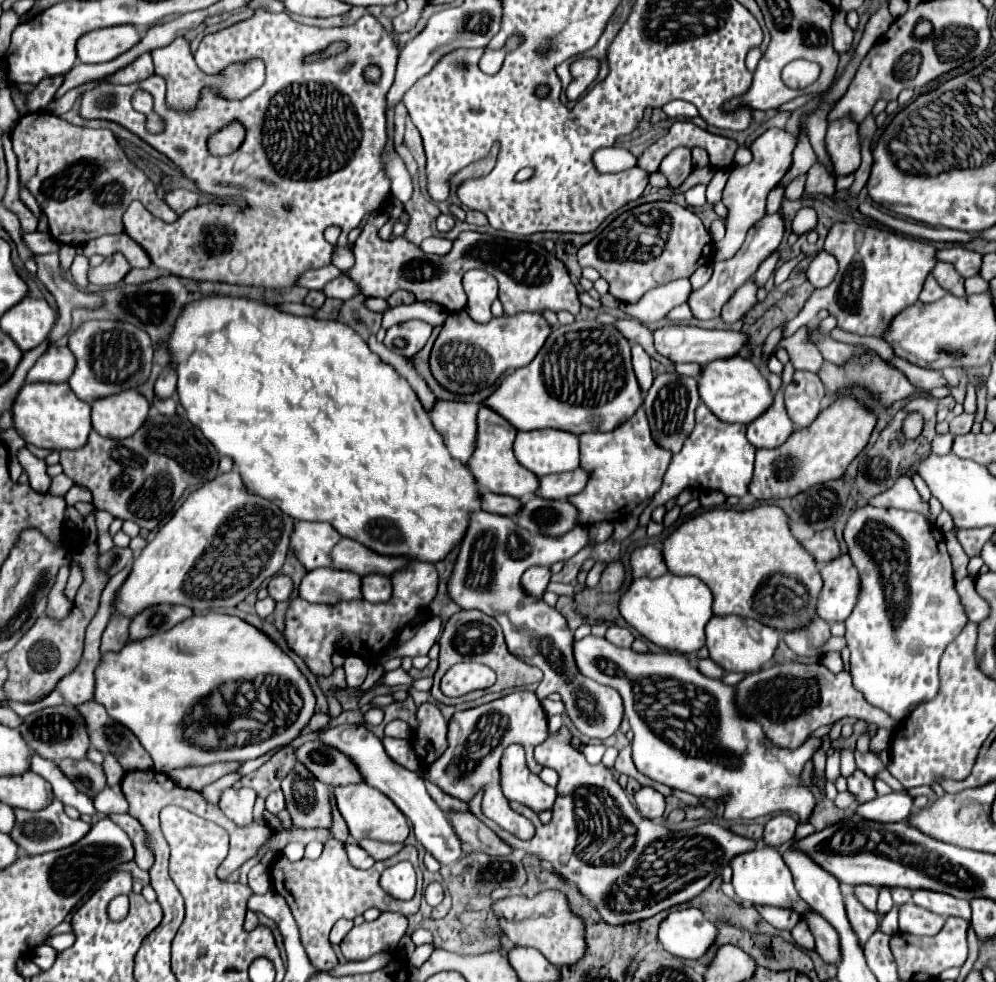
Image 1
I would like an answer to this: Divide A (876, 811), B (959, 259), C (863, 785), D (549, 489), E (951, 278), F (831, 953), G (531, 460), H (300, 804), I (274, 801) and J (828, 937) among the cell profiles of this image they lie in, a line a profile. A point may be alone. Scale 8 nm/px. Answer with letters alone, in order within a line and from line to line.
A
B
C
D
E
F J
G
H
I

